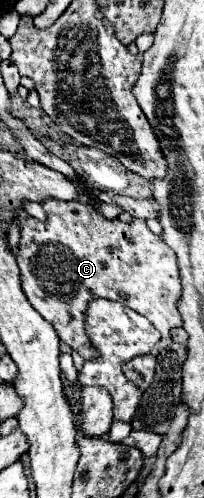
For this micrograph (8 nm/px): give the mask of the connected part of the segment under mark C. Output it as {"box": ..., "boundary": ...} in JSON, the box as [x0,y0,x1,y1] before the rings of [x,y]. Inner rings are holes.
{"box":[16,200,182,392],"boundary":[[[46,200],[42,206],[48,218],[40,222],[30,216],[24,220],[20,232],[16,262],[20,266],[24,294],[42,318],[56,328],[60,340],[84,360],[96,356],[86,330],[80,328],[80,312],[86,312],[88,300],[108,298],[144,314],[160,330],[162,338],[152,352],[124,364],[124,376],[144,392],[154,378],[158,352],[172,342],[170,330],[182,326],[178,312],[182,286],[176,254],[144,220],[134,220],[132,224],[108,220],[100,212],[94,212],[92,206],[76,200]]]}

